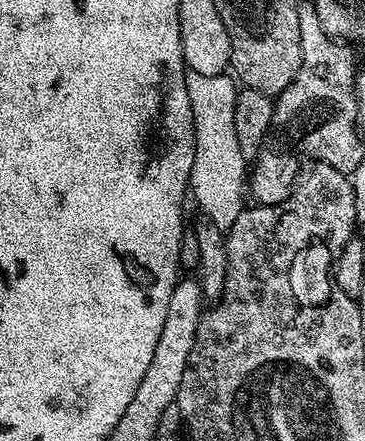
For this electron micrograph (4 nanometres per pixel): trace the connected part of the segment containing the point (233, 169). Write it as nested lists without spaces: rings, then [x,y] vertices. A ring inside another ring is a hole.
[[[188,70],[186,75],[186,91],[193,110],[195,147],[188,190],[199,205],[199,211],[223,232],[231,229],[245,208],[241,197],[247,187],[247,162],[240,153],[233,122],[238,90],[234,78],[228,74],[211,76]]]

